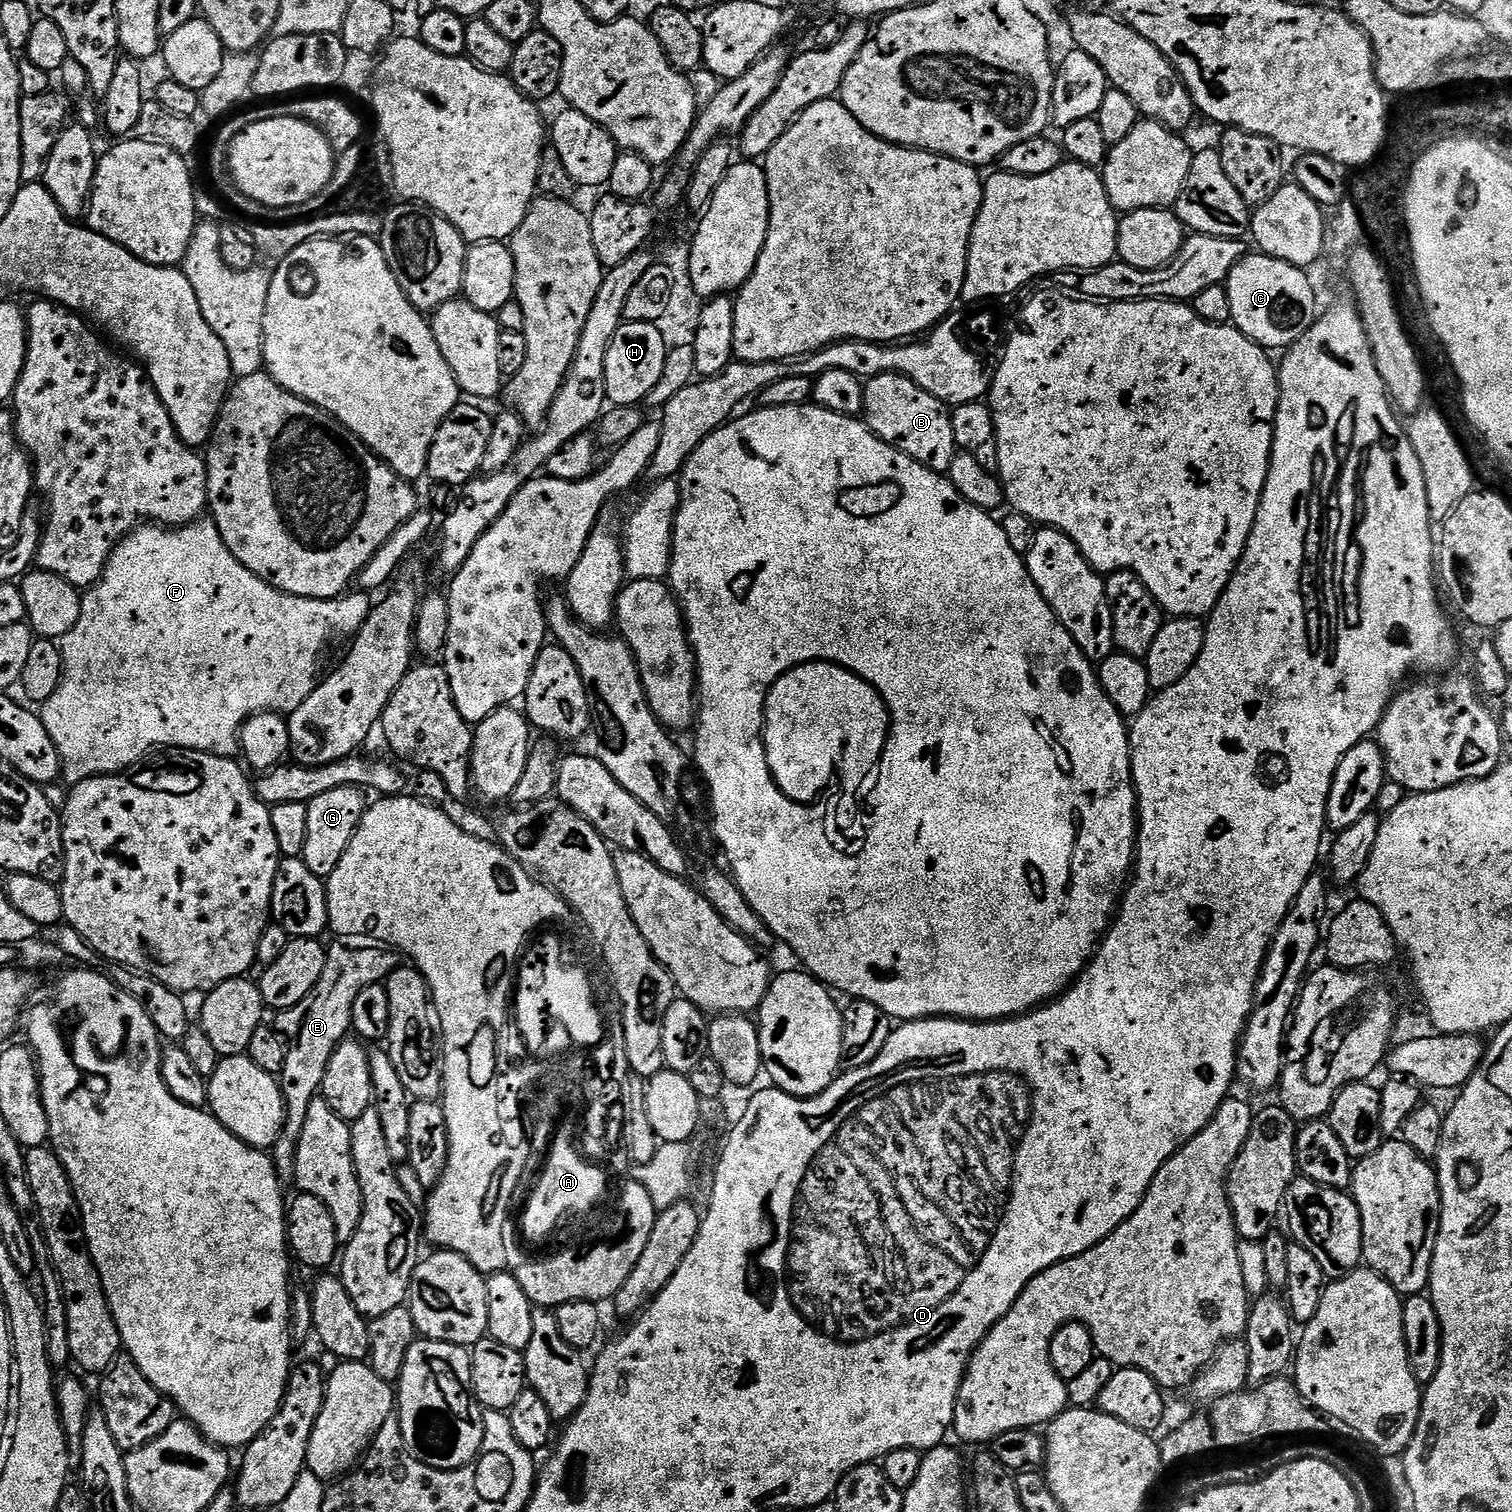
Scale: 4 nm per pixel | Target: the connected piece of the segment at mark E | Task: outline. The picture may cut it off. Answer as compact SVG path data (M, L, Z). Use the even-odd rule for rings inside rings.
M344 938L333 941L327 945L326 966L322 978L318 978L318 986L314 986L298 1006L281 1011L277 1015L280 1017L274 1021L288 1046L286 1066L278 1077L284 1099L284 1125L282 1134L278 1134L278 1142L270 1149L276 1173L284 1186L291 1185L296 1179L298 1142L306 1126L310 1102L321 1095L322 1078L326 1078L326 1066L330 1066L334 1050L352 1032L354 998L358 998L366 986L387 981L390 973L398 967L397 953L387 946L368 942L365 948L355 948L352 945L355 943Z

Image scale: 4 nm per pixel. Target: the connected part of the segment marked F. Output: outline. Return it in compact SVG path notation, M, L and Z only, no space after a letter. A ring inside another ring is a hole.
M201 518L179 526L141 526L134 529L122 537L110 554L99 582L81 595L78 622L74 622L74 630L67 632L58 641L60 657L64 663L64 677L60 679L58 690L54 690L54 694L50 694L50 698L38 708L40 721L46 726L46 734L50 734L50 742L54 742L60 755L63 783L75 786L95 776L123 772L139 764L157 748L193 749L196 752L212 752L216 756L235 757L240 746L240 728L249 716L257 712L290 714L302 706L306 698L310 698L321 675L320 655L327 650L328 643L335 636L348 638L360 631L374 607L373 601L368 600L371 600L369 593L363 590L352 590L333 600L310 599L279 592L246 570L246 566L242 566L242 562L230 554L226 542L222 542L218 526L211 518Z

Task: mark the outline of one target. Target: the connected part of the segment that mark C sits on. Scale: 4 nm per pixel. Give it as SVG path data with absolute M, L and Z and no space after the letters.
M1263 254L1245 255L1232 267L1226 281L1230 298L1231 323L1246 338L1265 350L1291 348L1317 320L1315 292L1307 282L1305 269Z

